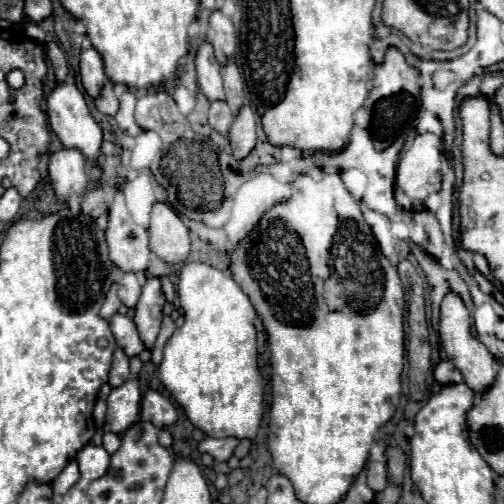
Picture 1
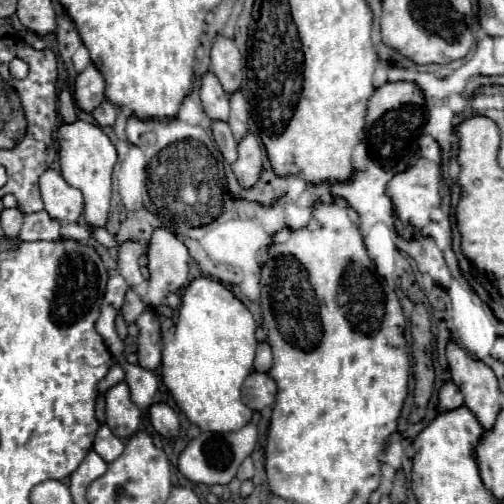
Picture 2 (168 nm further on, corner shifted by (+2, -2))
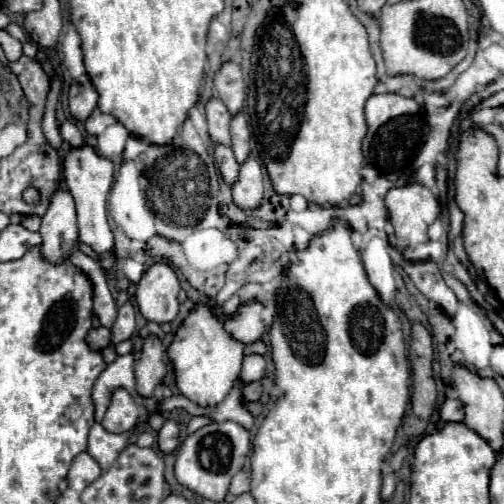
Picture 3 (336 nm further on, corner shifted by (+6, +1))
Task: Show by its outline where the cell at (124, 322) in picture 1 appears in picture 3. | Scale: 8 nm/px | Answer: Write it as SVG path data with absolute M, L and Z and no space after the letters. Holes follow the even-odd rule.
M74 248L70 252L70 262L78 264L90 276L90 282L94 286L94 314L98 316L102 326L112 328L112 324L116 320L116 304L114 304L112 292L108 288L106 272L100 268L98 262L88 258L80 248Z

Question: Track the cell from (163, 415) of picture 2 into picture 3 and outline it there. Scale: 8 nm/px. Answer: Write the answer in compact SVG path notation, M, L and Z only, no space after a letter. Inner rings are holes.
M164 420L162 428L158 430L158 446L162 452L172 452L178 446L178 424L174 420Z

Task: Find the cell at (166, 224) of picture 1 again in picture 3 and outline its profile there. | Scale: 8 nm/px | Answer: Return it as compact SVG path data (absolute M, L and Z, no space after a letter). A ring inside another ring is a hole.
M156 262L156 264L152 264L148 268L148 272L136 284L136 294L134 296L136 296L136 302L138 302L140 314L146 320L162 324L162 322L172 322L176 318L178 306L180 306L178 300L176 300L178 292L180 292L180 280L176 276L176 270L170 264L166 264L166 262Z

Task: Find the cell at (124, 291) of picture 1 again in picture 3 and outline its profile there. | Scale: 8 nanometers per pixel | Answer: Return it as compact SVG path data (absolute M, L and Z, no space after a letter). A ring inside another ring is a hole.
M128 300L124 306L118 308L118 318L112 326L112 342L118 344L118 342L130 338L134 328L136 328L136 312L134 312L132 302Z

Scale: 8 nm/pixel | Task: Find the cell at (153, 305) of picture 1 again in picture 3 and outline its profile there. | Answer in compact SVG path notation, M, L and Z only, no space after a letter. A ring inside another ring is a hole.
M148 334L144 338L144 346L142 346L142 358L140 362L134 366L134 374L136 374L136 388L138 394L142 396L152 396L154 386L160 384L162 376L166 374L166 356L164 356L164 346L162 342L154 336Z

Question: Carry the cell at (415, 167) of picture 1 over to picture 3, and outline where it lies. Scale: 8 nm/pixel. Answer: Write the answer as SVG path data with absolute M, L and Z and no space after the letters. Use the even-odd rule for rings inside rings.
M408 182L406 186L388 190L386 208L390 212L396 238L400 240L400 248L414 248L416 244L426 242L426 228L440 212L436 196L420 182Z

